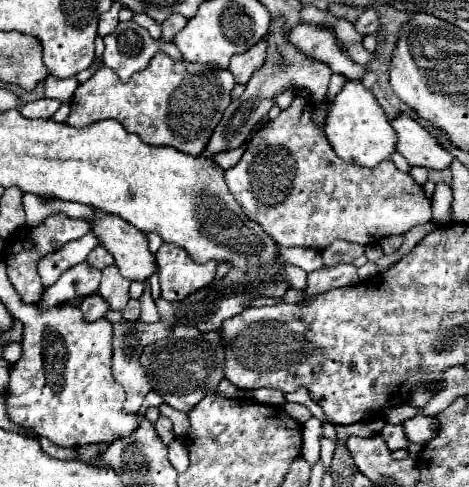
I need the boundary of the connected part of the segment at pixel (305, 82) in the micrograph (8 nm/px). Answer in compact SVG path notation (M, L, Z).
M278 18L278 20L272 24L272 32L268 32L268 36L266 36L268 50L266 50L264 66L258 68L258 70L252 74L252 78L250 78L248 84L246 84L244 94L242 94L238 100L234 100L234 102L226 108L226 112L224 112L220 124L216 126L216 130L214 130L214 134L212 134L212 138L210 138L210 142L208 142L208 146L206 146L206 150L204 150L202 156L214 156L214 154L218 154L218 152L232 150L232 148L240 146L240 144L246 140L246 136L250 134L250 130L252 130L264 116L268 116L270 108L272 108L274 102L276 102L276 96L282 94L284 90L306 88L306 90L312 92L314 100L318 100L318 102L320 102L320 100L322 100L322 102L326 100L326 90L328 90L330 76L332 76L330 66L328 66L326 62L322 62L322 60L316 60L316 58L306 56L306 54L300 52L296 46L292 46L290 40L288 40L288 32L286 32L284 28L286 28L286 26L284 26L284 18Z

